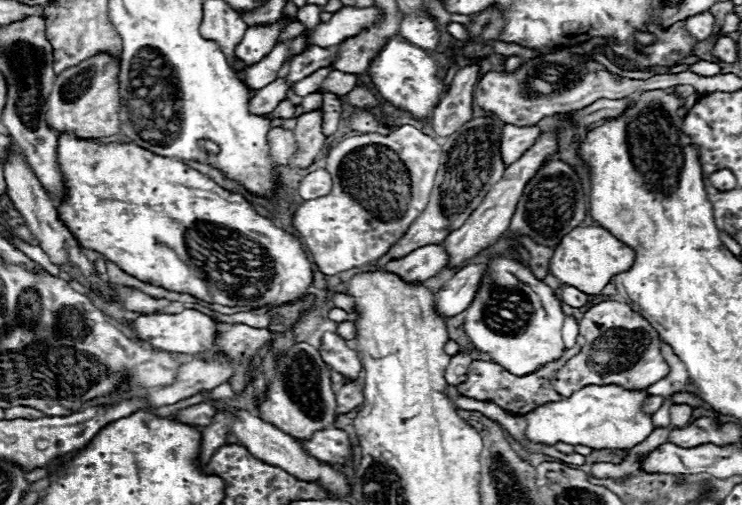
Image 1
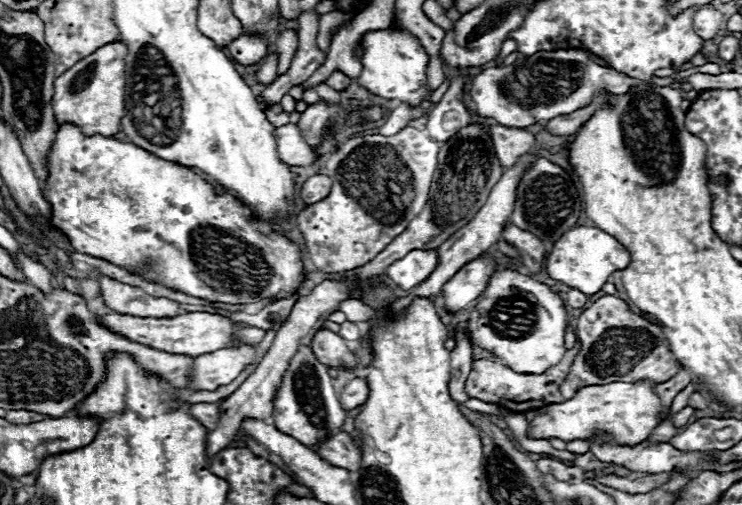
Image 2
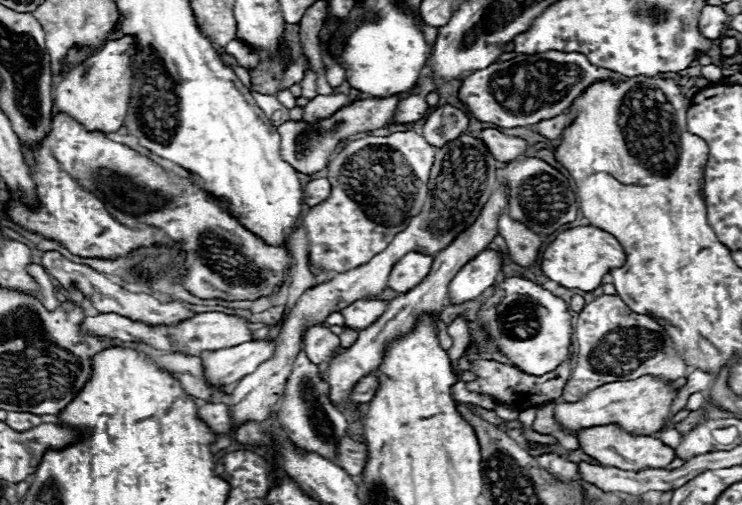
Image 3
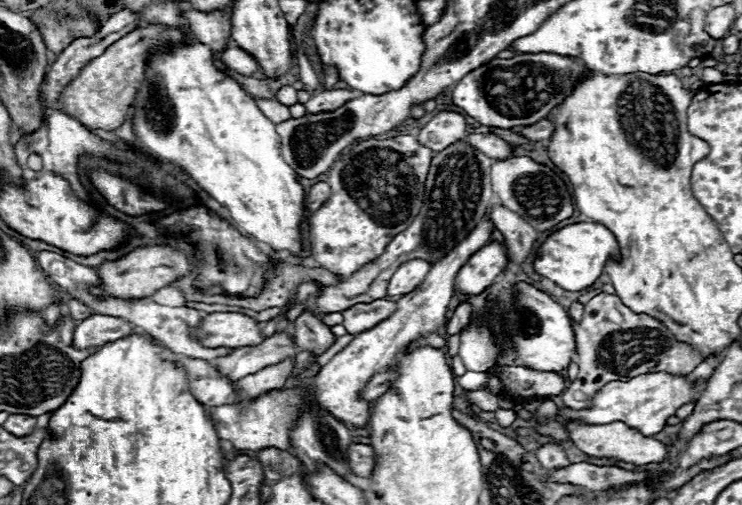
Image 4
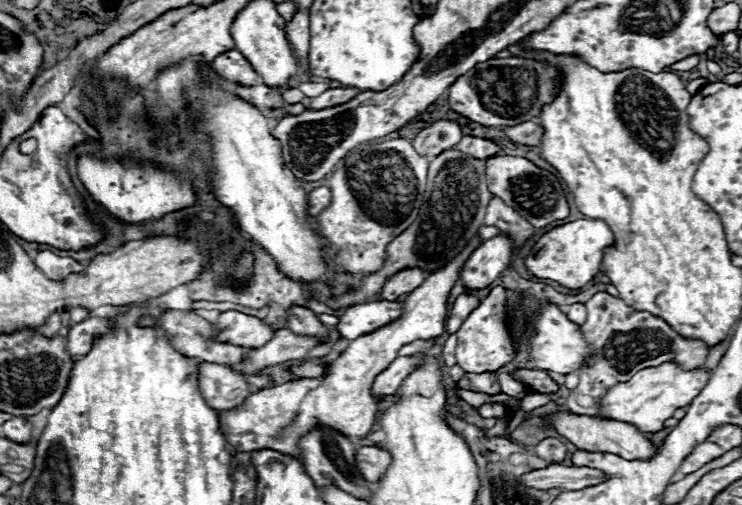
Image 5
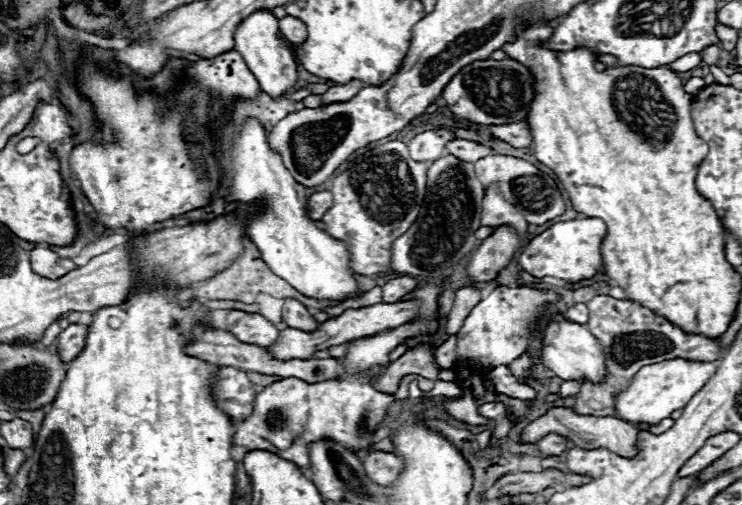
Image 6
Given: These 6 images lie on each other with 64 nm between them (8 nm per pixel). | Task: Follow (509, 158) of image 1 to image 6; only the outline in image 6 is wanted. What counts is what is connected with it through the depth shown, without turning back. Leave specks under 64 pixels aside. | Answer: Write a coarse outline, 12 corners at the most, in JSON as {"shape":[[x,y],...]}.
{"shape":[[454,138],[446,142],[446,154],[462,162],[476,162],[490,148]]}

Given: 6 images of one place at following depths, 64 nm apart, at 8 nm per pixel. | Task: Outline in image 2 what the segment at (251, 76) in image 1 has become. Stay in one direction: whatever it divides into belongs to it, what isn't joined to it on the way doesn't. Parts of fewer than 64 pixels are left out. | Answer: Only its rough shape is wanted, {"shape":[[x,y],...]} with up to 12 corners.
{"shape":[[276,54],[258,70],[258,82],[272,82],[276,78]]}

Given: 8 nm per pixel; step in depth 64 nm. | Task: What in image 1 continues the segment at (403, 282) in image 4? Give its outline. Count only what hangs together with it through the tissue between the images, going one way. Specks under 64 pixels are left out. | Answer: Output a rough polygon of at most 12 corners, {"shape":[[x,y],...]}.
{"shape":[[442,244],[416,248],[384,270],[408,284],[440,274],[448,262]]}

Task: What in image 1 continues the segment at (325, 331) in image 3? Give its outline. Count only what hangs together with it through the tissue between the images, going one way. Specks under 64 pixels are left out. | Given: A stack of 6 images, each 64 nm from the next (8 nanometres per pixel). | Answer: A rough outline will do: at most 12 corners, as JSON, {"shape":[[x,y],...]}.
{"shape":[[334,332],[322,334],[322,360],[356,380],[360,358]]}

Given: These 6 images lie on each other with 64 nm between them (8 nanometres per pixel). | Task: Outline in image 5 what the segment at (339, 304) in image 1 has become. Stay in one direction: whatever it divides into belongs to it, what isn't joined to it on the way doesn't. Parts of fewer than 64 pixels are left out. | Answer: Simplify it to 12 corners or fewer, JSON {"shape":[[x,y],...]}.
{"shape":[[370,302],[346,308],[334,326],[354,340],[396,322],[402,302]]}

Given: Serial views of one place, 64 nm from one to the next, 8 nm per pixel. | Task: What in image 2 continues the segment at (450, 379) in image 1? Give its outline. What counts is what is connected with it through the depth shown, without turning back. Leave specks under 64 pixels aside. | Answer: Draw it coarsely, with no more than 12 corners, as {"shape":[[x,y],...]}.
{"shape":[[454,330],[450,352],[450,396],[466,402],[464,382],[472,366],[468,332]]}

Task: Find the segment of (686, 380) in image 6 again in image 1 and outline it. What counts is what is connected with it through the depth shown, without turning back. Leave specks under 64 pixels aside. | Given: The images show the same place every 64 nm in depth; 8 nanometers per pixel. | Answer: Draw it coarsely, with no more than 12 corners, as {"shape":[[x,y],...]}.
{"shape":[[584,386],[528,412],[526,436],[630,450],[646,390]]}

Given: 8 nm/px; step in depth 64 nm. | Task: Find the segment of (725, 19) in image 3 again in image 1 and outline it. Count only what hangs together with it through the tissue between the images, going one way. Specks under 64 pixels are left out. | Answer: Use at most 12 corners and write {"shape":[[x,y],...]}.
{"shape":[[700,12],[686,20],[686,28],[698,40],[714,32],[712,12]]}

